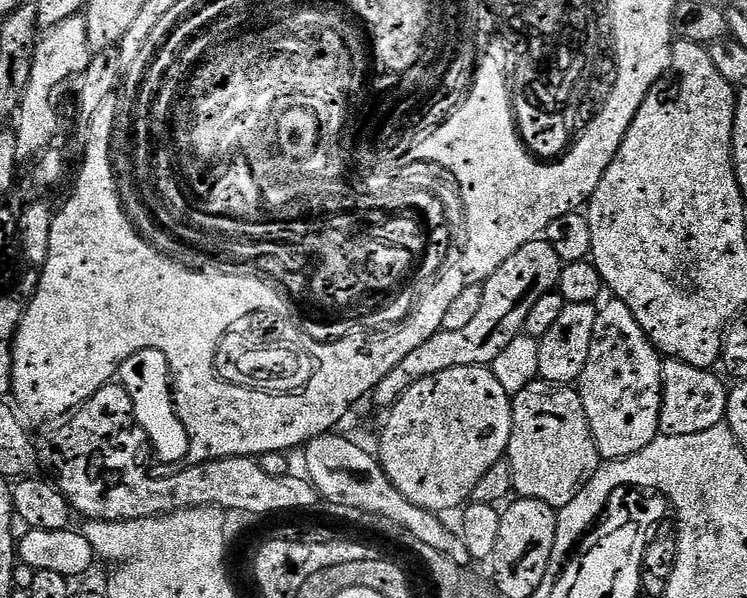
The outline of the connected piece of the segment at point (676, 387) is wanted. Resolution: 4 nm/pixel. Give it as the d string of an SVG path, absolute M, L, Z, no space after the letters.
M671 358L663 361L662 402L660 403L660 432L666 436L698 434L721 423L728 414L729 385L724 385L712 370L690 366Z

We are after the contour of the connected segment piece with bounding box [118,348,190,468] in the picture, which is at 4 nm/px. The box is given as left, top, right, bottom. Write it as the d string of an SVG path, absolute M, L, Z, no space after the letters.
M153 348L132 354L120 367L118 382L130 395L136 421L147 434L155 456L168 468L185 463L189 454L189 434L172 400L171 372L165 355Z

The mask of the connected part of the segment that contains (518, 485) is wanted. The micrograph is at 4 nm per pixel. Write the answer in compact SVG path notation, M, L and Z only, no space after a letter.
M537 378L513 396L512 433L506 458L512 467L512 487L517 497L546 502L555 509L570 503L602 463L579 391Z

